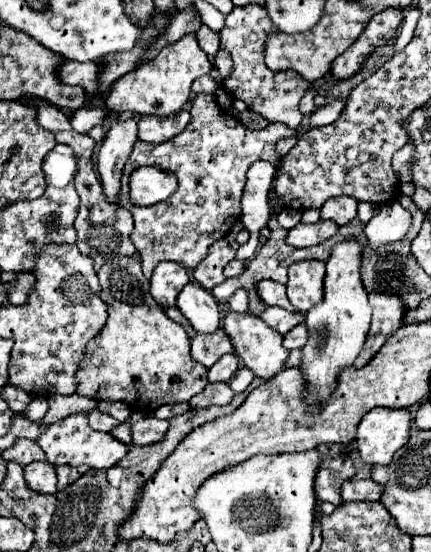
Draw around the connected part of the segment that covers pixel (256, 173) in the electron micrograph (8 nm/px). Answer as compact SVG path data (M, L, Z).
M268 161L254 163L252 169L248 169L248 183L241 200L240 220L245 229L249 230L250 238L248 243L240 245L236 259L248 261L256 253L256 247L260 243L260 230L263 226L267 226L268 217L270 217L268 195L270 195L274 175L276 175L276 167L270 165Z

